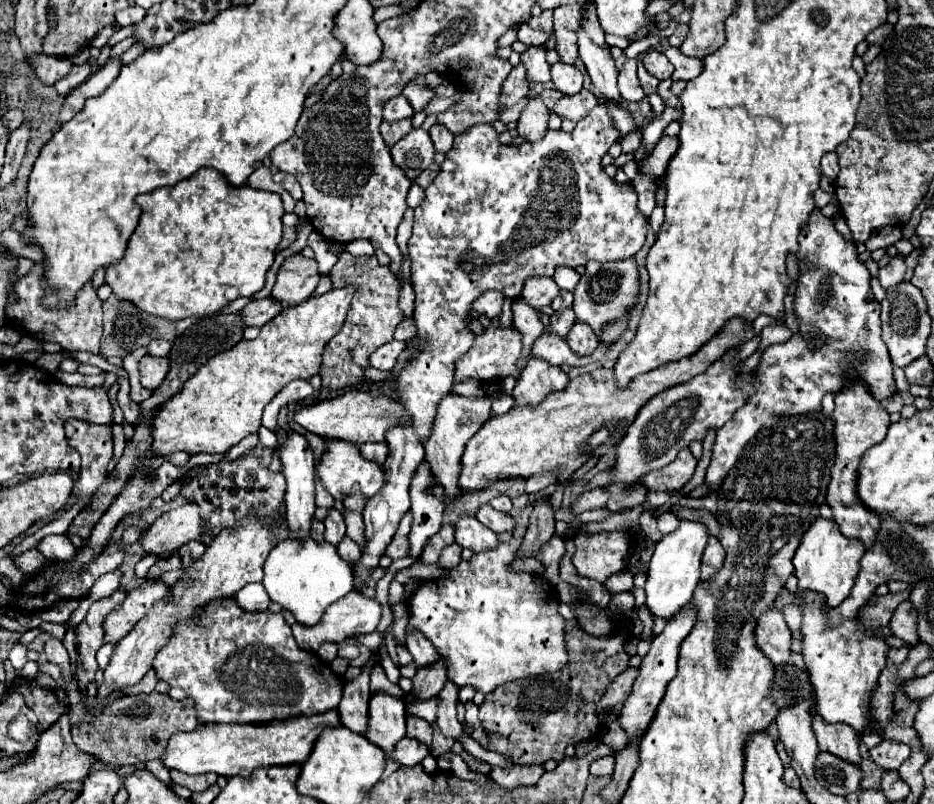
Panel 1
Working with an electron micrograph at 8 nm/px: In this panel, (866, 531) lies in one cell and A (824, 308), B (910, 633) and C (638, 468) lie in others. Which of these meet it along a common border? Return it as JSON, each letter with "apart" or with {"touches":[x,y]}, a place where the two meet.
{"A":{"touches":[864,388]},"B":"apart","C":"apart"}

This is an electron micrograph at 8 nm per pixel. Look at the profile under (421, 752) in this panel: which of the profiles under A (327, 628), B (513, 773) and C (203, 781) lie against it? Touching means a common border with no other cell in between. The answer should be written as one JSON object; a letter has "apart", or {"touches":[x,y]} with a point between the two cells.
{"A":"apart","B":"apart","C":"apart"}

